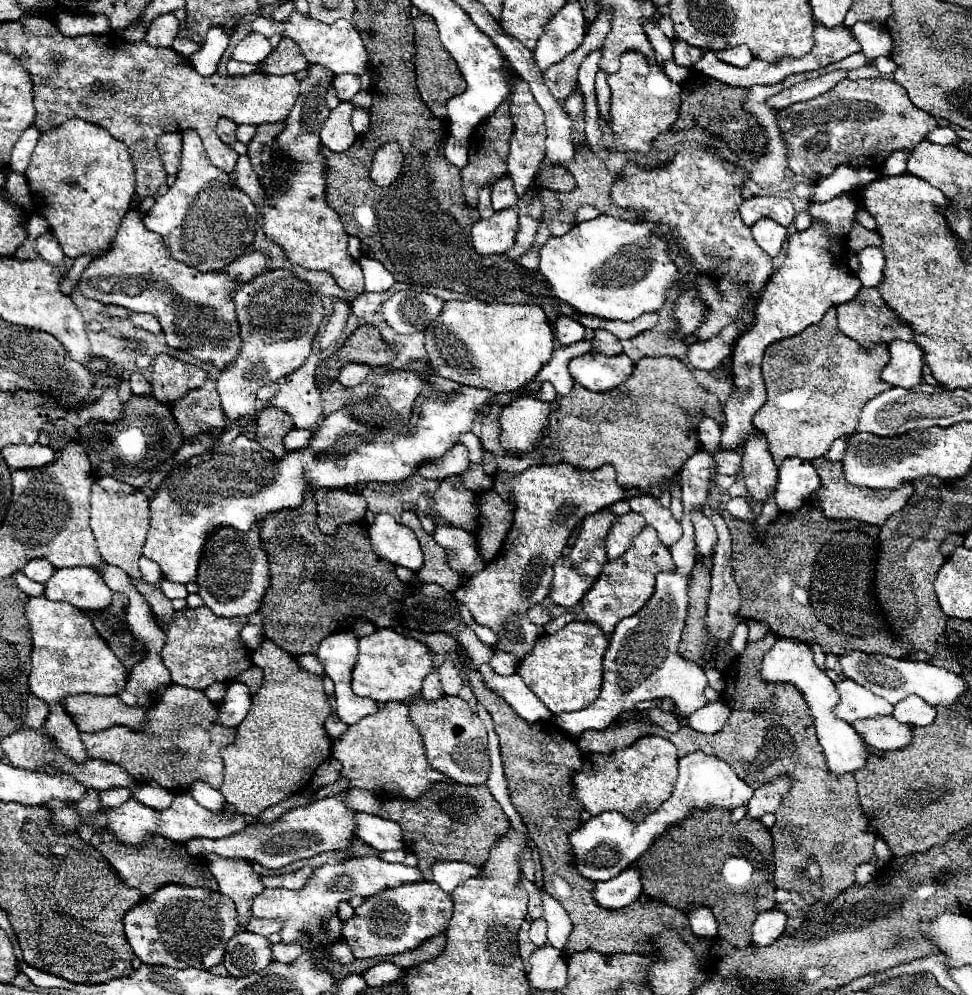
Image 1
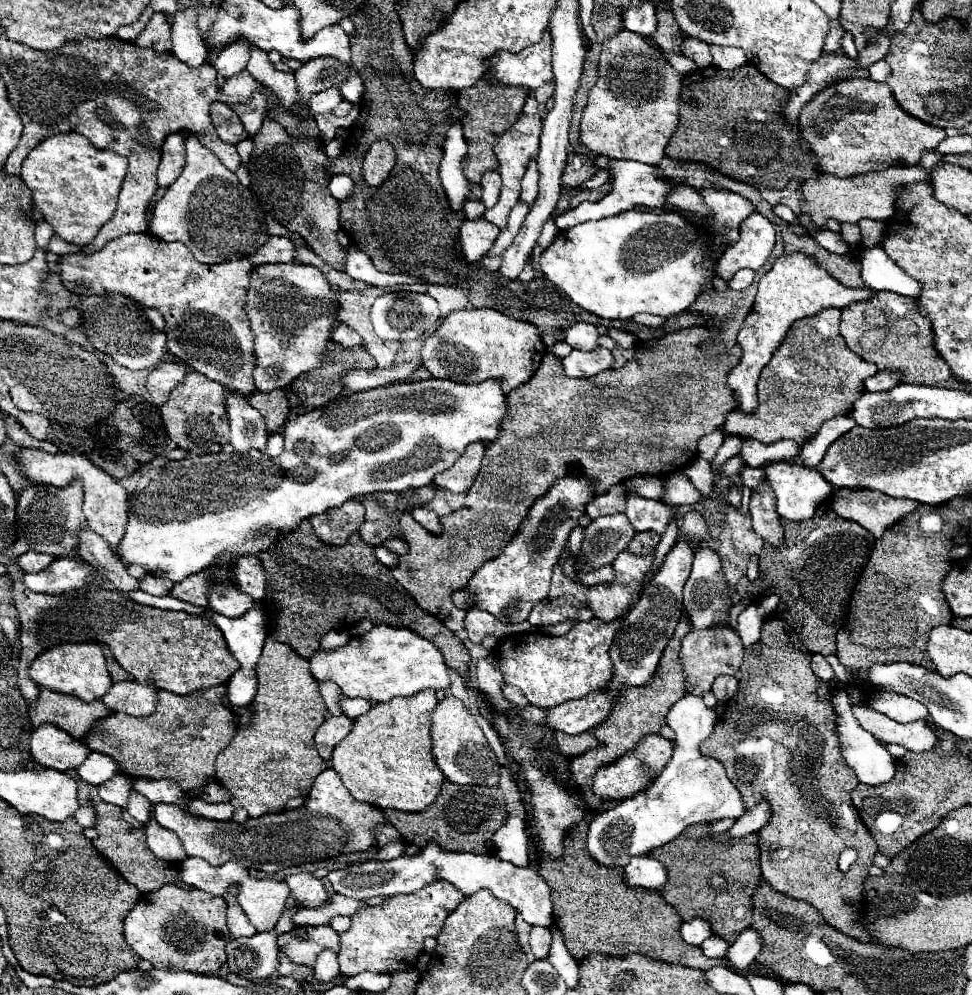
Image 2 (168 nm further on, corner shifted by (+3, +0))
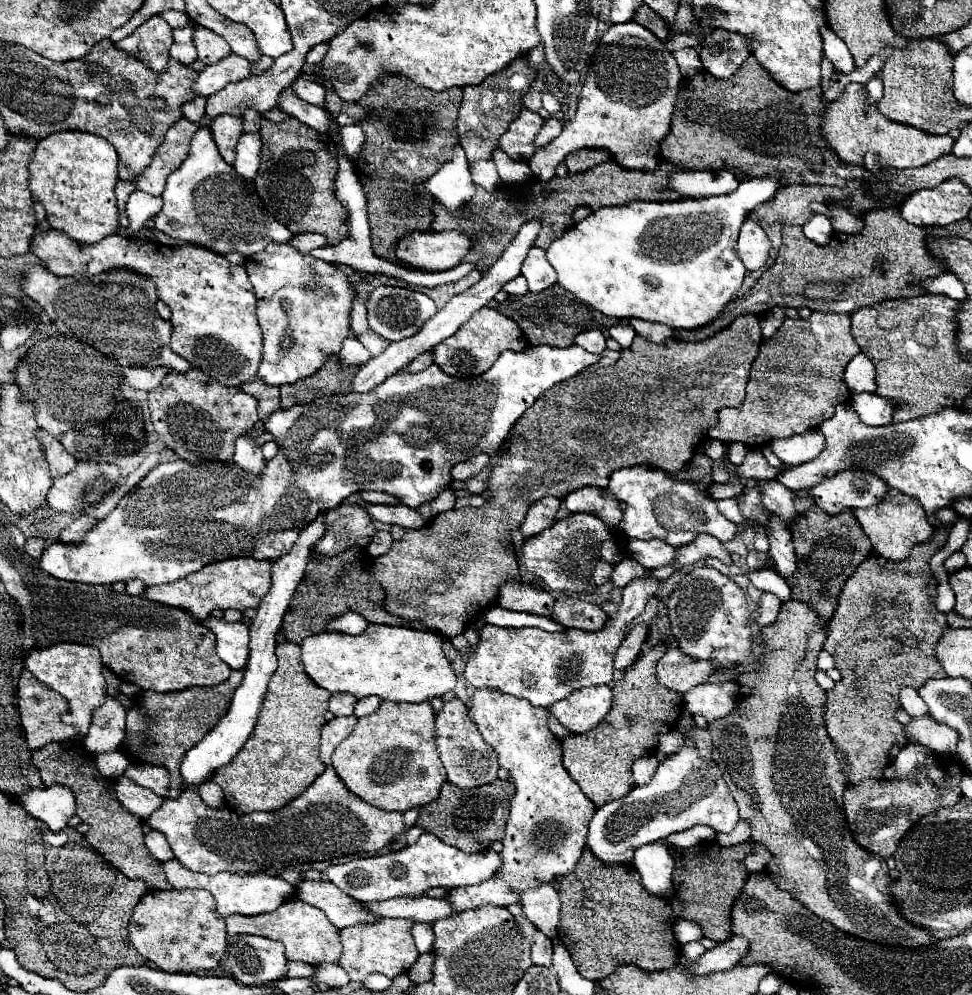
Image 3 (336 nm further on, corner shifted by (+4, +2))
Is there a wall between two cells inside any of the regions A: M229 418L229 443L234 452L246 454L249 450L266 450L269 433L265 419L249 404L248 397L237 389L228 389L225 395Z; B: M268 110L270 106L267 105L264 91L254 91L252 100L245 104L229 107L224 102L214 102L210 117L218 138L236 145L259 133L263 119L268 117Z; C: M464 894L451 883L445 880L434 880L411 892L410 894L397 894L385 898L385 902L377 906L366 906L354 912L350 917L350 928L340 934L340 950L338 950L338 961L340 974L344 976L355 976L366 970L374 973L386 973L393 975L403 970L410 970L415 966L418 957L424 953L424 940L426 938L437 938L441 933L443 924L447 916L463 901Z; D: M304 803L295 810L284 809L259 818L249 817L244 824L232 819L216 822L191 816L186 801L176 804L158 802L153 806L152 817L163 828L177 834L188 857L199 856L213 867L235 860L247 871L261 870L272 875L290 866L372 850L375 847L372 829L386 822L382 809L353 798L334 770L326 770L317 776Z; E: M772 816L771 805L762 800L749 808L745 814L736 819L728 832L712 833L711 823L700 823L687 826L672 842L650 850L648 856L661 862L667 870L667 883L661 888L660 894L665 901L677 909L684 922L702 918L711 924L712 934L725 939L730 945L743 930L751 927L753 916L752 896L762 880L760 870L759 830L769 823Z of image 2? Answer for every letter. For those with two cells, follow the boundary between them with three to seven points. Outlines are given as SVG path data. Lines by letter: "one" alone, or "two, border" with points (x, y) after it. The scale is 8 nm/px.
A: one
B: two, border (234, 107), (233, 109), (240, 119), (242, 128), (248, 136)
C: one
D: one
E: two, border (728, 831), (732, 838), (742, 837), (749, 833), (757, 833)

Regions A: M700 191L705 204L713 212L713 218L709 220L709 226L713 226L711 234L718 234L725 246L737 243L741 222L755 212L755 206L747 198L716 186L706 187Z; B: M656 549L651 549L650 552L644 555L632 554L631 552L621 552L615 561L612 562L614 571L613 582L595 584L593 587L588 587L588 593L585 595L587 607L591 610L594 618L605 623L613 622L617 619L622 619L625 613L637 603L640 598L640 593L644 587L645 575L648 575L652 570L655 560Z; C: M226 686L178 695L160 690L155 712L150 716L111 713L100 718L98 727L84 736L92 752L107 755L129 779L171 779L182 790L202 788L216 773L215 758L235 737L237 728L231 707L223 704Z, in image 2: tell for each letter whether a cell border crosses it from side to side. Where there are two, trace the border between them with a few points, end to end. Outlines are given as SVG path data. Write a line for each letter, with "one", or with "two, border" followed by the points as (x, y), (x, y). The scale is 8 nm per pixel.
A: one
B: one
C: one

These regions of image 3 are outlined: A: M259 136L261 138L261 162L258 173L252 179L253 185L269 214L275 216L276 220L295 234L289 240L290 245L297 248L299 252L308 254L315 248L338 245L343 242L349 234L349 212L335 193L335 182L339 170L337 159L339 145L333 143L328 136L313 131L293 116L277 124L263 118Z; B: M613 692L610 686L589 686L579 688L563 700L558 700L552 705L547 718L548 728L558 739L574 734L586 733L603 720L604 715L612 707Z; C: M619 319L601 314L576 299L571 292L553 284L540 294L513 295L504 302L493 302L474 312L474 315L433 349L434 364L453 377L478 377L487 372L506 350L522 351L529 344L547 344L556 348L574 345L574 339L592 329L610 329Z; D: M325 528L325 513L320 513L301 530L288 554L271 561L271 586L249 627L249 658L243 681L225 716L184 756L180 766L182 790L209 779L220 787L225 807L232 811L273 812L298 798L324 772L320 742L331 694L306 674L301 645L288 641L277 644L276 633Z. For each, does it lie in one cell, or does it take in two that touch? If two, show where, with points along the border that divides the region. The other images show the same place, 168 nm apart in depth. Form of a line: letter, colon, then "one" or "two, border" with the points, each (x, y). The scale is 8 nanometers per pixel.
A: two, border (295, 234), (302, 232), (321, 233), (326, 237), (329, 244)
B: two, border (550, 713), (561, 723), (572, 733)
C: two, border (490, 306), (493, 306), (509, 317), (529, 343)
D: two, border (277, 644), (274, 651), (276, 667), (267, 681), (249, 736), (231, 760), (208, 778)

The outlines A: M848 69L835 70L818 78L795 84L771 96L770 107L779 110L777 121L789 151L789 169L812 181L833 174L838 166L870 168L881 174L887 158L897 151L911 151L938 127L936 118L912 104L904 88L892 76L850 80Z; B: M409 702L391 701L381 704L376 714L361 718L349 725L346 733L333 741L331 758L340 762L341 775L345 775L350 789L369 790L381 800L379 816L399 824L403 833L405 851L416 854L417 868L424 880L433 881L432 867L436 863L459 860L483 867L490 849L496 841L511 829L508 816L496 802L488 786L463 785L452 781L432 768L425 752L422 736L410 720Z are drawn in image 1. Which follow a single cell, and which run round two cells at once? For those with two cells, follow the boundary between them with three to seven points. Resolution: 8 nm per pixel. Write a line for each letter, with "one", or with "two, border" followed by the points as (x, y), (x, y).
A: two, border (846, 78), (820, 95), (791, 103), (779, 110)
B: two, border (454, 783), (435, 781), (415, 799), (391, 797), (381, 802)

